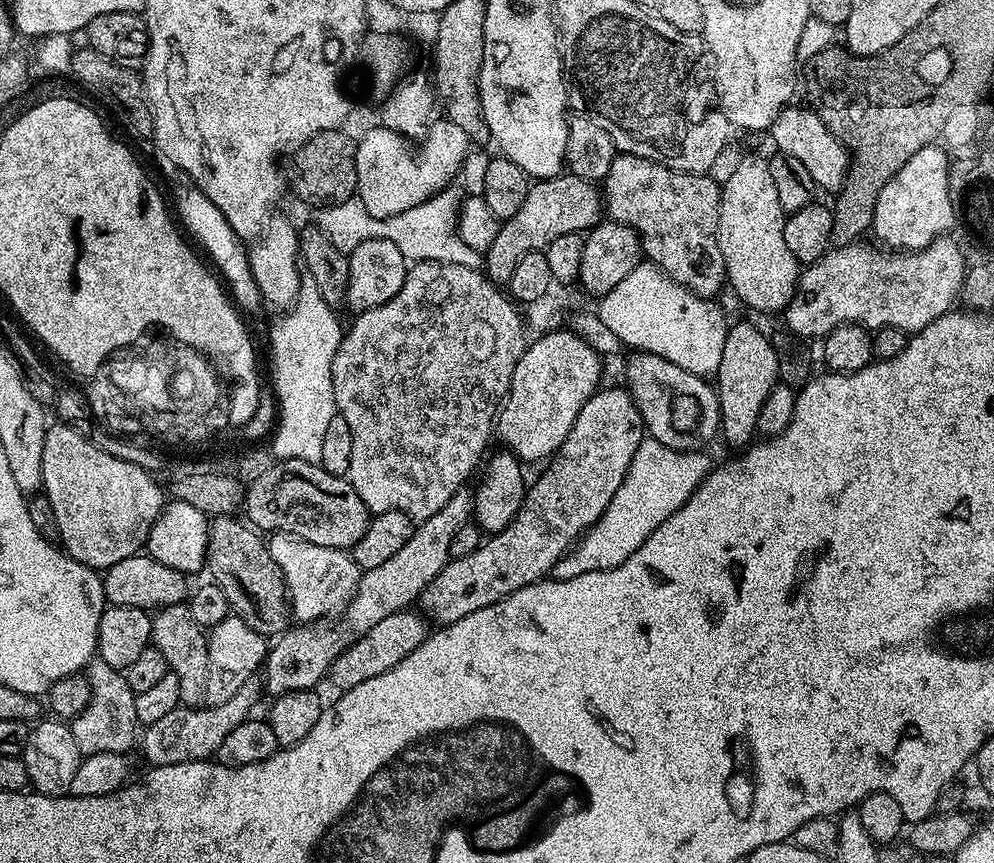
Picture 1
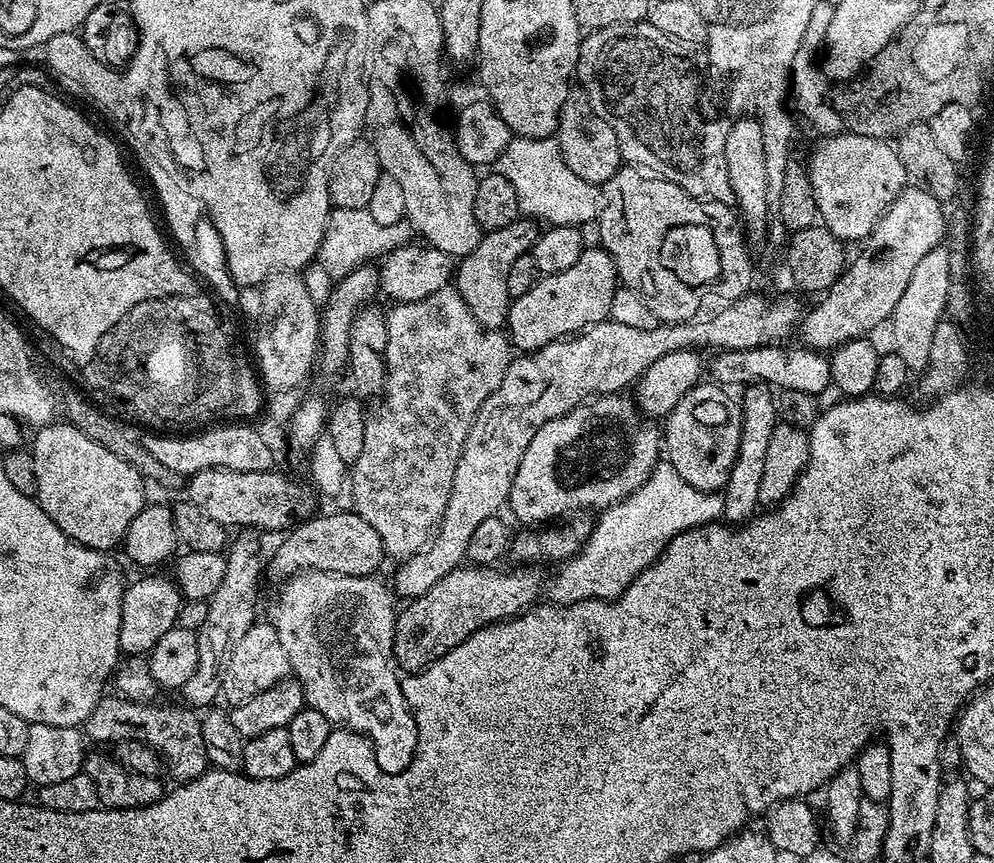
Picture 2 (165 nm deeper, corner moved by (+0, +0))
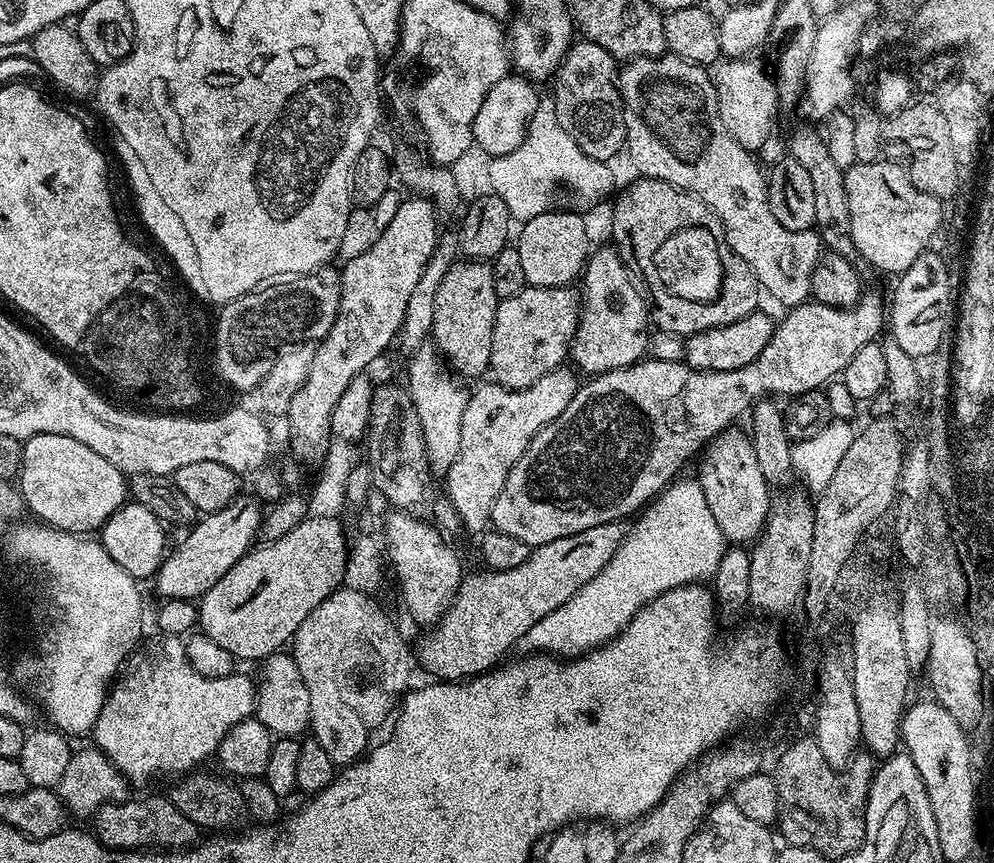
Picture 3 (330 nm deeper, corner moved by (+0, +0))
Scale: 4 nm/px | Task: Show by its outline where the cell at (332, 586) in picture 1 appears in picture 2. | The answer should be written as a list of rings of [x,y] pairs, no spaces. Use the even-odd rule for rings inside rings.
[[[301,570],[294,576],[289,576],[283,581],[284,589],[280,592],[280,601],[276,604],[276,617],[274,623],[278,630],[278,639],[282,642],[282,650],[286,650],[288,667],[291,675],[298,681],[304,691],[304,703],[309,708],[318,710],[318,714],[326,714],[326,718],[334,725],[347,728],[350,732],[359,732],[361,736],[368,737],[373,745],[379,746],[378,759],[384,766],[404,766],[416,754],[416,743],[418,734],[416,733],[416,719],[412,716],[412,710],[408,707],[404,697],[404,686],[401,673],[394,655],[395,622],[398,608],[392,605],[394,601],[393,593],[383,584],[376,580],[375,575],[371,576],[351,576],[350,574],[334,574],[333,572],[313,572],[311,570]]]

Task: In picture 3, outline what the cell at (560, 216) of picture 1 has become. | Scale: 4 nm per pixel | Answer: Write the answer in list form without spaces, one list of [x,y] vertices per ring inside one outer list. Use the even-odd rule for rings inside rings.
[[[468,258],[463,262],[453,262],[450,270],[446,270],[446,278],[442,278],[442,286],[438,286],[434,294],[434,322],[430,338],[457,377],[480,376],[489,371],[497,303],[491,263]]]

